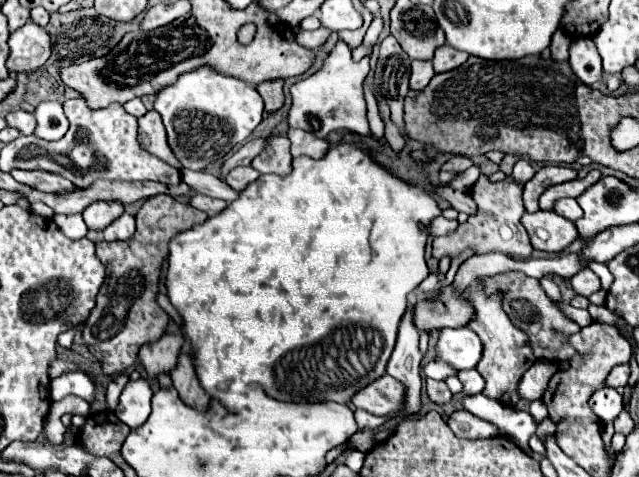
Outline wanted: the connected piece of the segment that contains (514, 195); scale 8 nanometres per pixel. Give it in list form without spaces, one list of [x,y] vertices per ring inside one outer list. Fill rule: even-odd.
[[[480,174],[476,184],[470,188],[470,196],[474,198],[478,212],[468,216],[464,224],[456,228],[456,232],[448,236],[438,236],[434,238],[432,244],[432,256],[442,260],[444,256],[448,258],[458,258],[462,252],[472,250],[474,254],[486,254],[486,252],[502,252],[510,258],[530,258],[532,254],[532,244],[528,238],[526,228],[522,226],[520,218],[526,212],[522,204],[522,188],[510,180],[510,176],[502,182],[490,182],[486,174]]]

